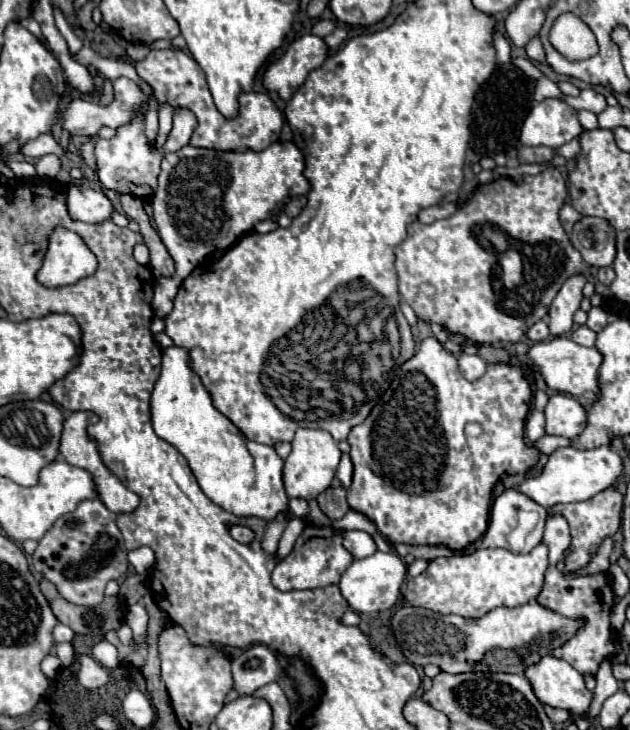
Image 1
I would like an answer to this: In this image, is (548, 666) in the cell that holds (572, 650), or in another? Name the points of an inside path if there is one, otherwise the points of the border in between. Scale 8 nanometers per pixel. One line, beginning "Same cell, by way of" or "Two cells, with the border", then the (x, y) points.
Two cells, with the border (553, 654), (557, 659), (567, 661), (571, 667), (574, 667), (581, 675), (584, 675)

